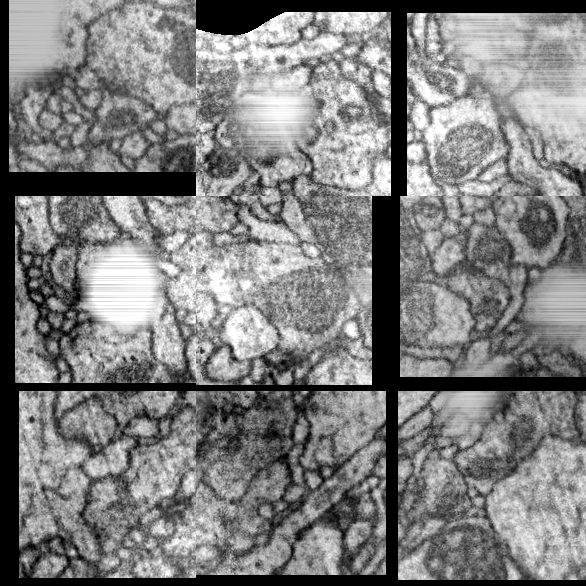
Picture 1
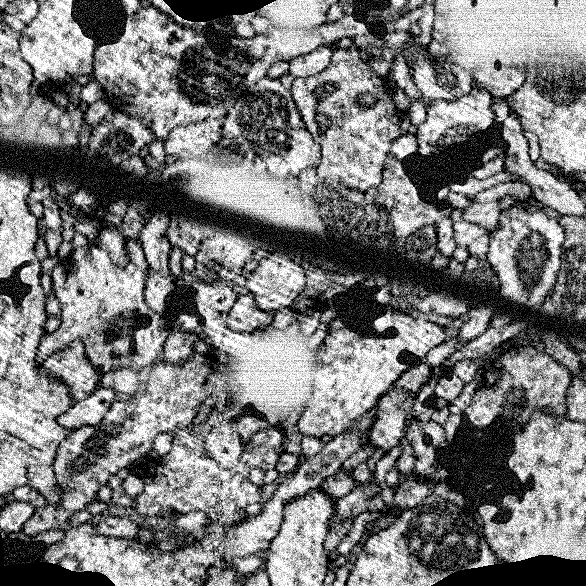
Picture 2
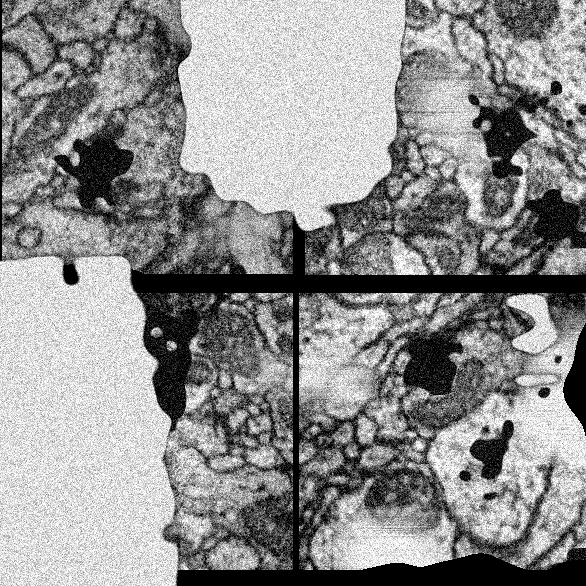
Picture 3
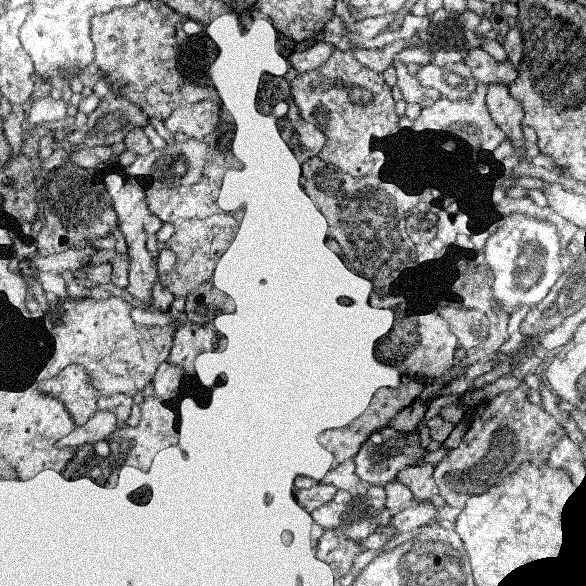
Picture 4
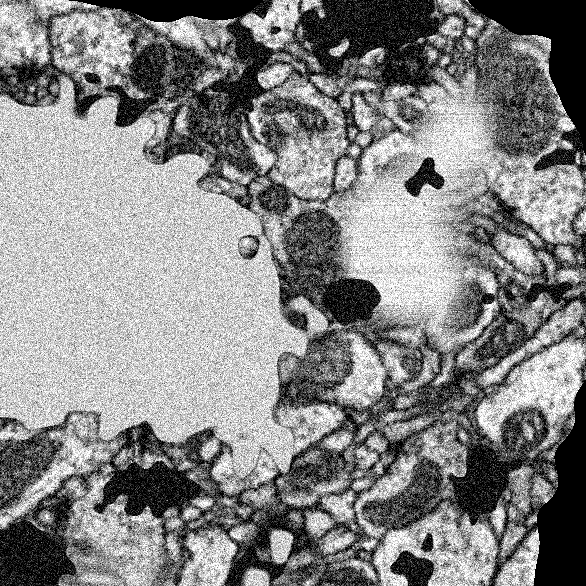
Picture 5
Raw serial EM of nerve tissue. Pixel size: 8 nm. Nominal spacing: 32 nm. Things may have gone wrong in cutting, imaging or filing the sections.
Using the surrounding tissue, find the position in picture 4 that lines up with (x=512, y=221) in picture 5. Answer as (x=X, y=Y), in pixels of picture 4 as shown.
(x=567, y=180)

